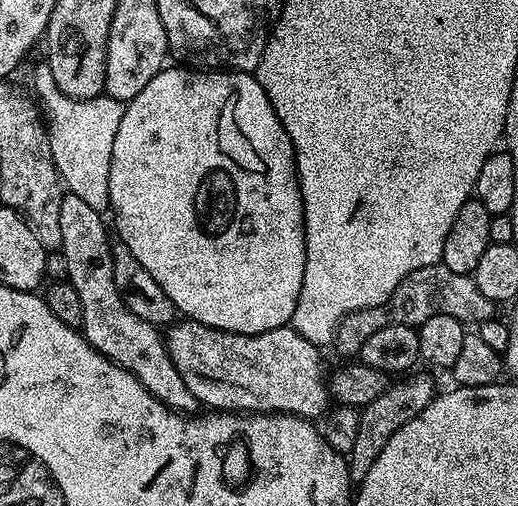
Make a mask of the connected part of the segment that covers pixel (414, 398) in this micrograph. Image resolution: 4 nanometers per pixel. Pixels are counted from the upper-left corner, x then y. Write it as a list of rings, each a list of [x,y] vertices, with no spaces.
[[[410,373],[394,381],[399,381],[399,383],[391,382],[386,391],[380,397],[376,397],[376,401],[361,408],[356,443],[348,454],[351,480],[360,481],[364,477],[368,477],[368,469],[372,469],[372,461],[376,461],[376,457],[380,457],[380,449],[384,449],[384,445],[388,445],[392,433],[396,433],[396,429],[402,428],[403,425],[408,425],[408,421],[412,421],[412,417],[416,417],[416,413],[424,413],[424,409],[428,409],[428,405],[436,394],[434,379],[430,375],[418,374]]]

